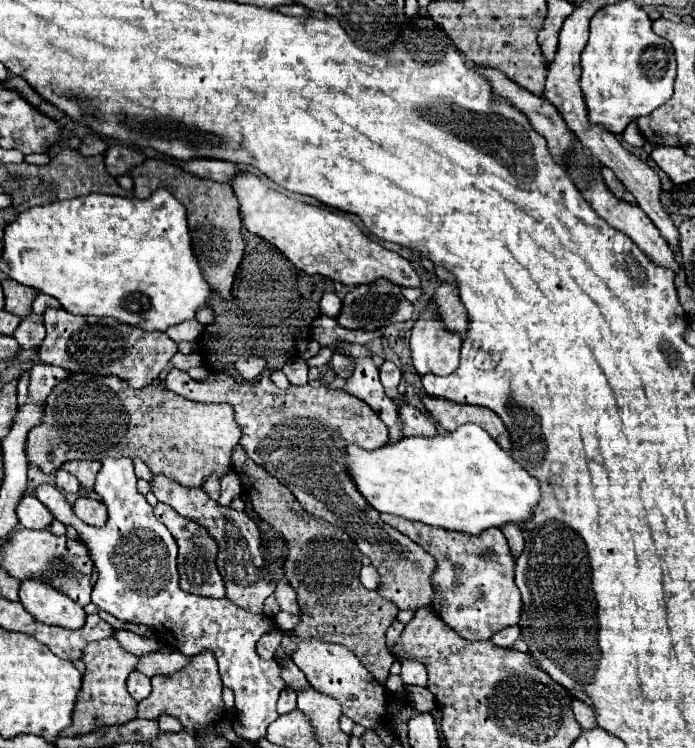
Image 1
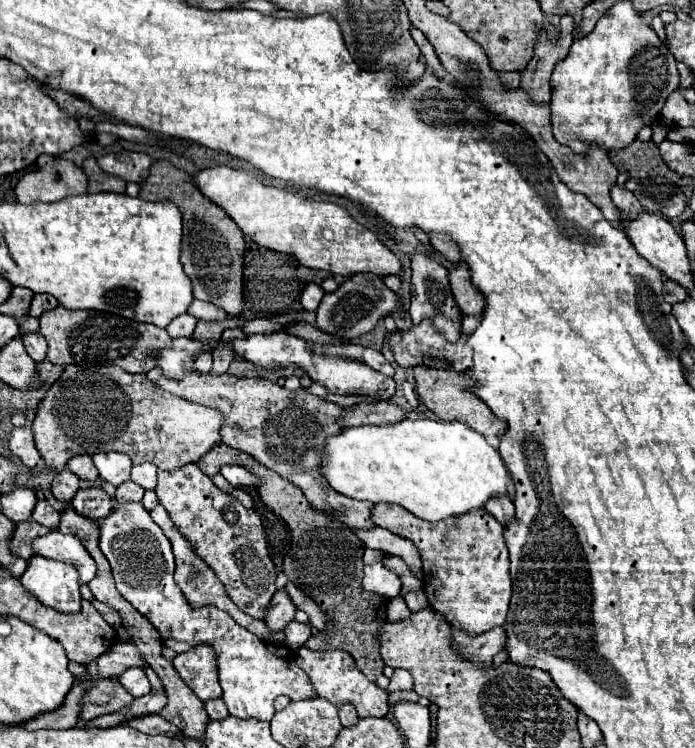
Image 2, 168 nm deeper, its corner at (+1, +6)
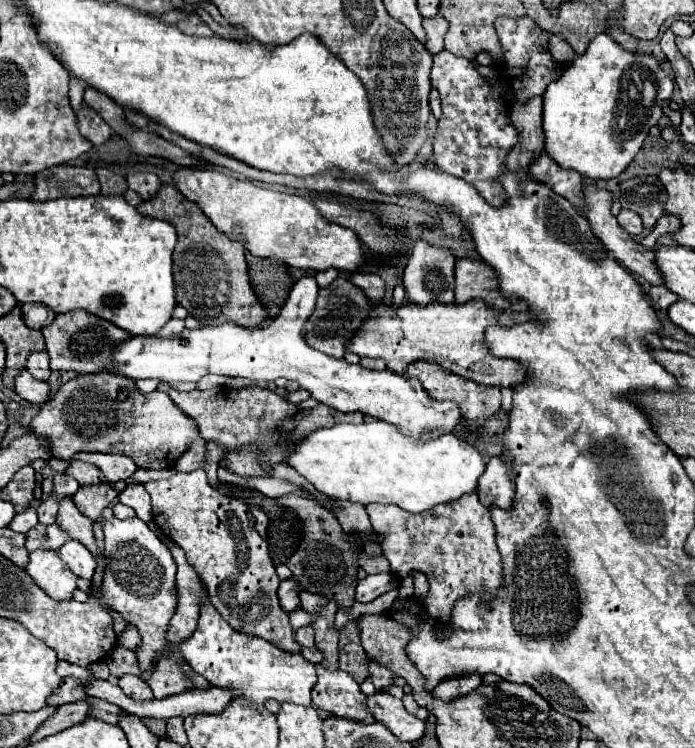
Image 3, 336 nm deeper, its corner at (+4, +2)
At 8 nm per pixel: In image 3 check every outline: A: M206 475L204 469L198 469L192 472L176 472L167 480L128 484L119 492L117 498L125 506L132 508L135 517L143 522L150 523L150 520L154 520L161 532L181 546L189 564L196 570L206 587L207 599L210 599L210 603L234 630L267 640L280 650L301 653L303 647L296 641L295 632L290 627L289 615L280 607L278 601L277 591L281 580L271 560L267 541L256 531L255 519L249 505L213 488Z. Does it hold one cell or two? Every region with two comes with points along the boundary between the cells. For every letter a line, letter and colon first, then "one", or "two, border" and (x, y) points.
A: two, border (144, 484), (143, 487), (150, 497), (153, 519)

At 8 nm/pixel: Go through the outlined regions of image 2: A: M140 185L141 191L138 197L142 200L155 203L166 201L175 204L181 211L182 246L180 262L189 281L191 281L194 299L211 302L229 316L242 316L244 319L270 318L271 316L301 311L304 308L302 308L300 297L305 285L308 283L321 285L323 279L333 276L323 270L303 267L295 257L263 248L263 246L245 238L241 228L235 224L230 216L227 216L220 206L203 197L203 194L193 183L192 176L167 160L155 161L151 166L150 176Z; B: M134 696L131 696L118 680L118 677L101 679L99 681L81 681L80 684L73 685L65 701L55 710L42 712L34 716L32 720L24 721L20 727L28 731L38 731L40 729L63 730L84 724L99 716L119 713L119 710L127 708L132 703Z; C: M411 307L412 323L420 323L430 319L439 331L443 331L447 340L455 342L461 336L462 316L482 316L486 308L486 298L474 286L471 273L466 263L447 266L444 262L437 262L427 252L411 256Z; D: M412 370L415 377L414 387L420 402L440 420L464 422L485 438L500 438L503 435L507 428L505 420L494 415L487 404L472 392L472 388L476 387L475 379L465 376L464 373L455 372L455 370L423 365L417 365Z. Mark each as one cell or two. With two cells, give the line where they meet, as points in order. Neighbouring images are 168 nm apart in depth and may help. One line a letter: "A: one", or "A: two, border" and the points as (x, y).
A: two, border (247, 239), (243, 254), (242, 315)
B: two, border (96, 682), (80, 697), (81, 706), (78, 719), (81, 723)
C: two, border (449, 266), (447, 272), (450, 290), (456, 306), (462, 315)
D: one

